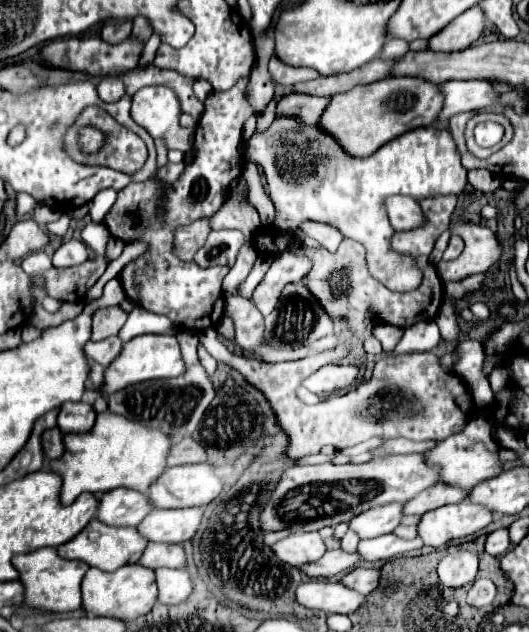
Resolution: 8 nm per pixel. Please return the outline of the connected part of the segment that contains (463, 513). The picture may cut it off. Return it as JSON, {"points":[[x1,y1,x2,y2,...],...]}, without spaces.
{"points":[[471,500,459,504,447,504,437,510,425,512,419,522,419,536,425,546,443,546,451,540,475,534,491,524,493,512]]}

